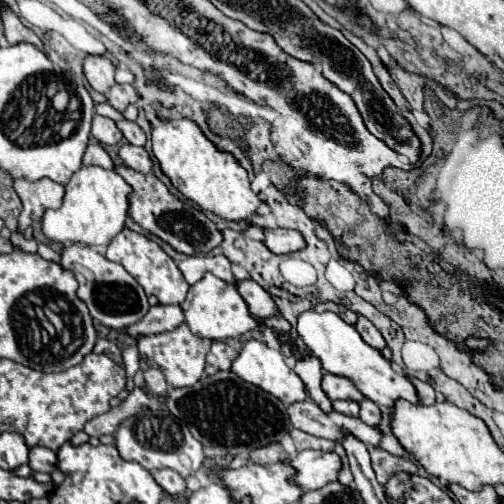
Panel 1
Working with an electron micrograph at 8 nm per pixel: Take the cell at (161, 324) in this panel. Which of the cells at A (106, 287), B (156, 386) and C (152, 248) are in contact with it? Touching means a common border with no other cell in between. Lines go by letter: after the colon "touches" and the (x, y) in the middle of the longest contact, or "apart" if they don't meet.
A: touches (140, 320)
B: apart
C: touches (169, 303)

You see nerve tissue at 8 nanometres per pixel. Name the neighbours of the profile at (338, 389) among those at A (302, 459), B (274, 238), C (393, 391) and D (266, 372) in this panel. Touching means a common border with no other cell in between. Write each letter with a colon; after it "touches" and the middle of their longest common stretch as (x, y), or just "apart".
A: apart
B: apart
C: touches (348, 379)
D: apart

